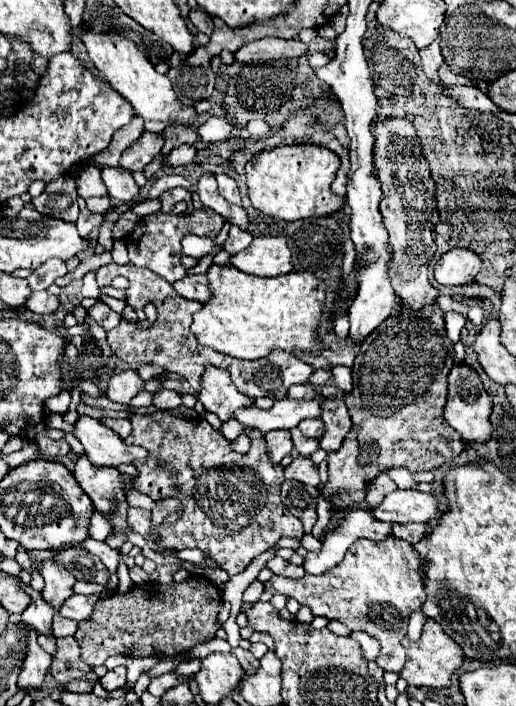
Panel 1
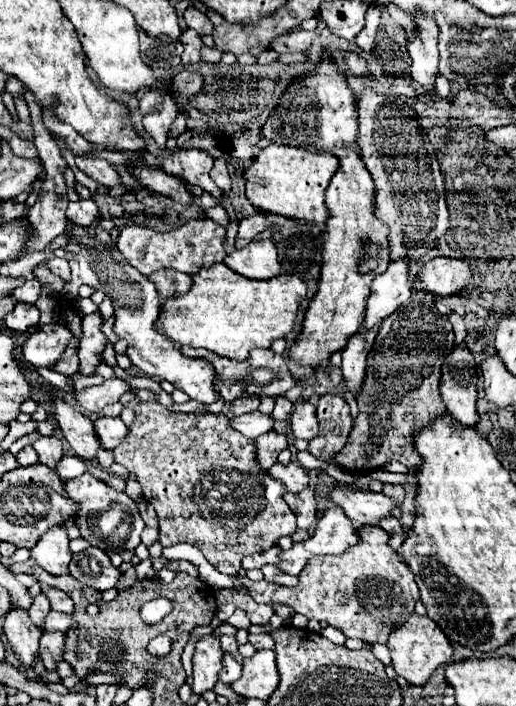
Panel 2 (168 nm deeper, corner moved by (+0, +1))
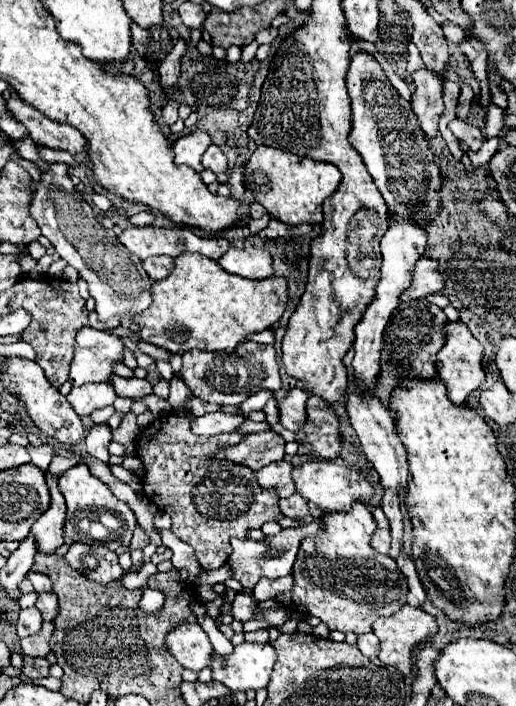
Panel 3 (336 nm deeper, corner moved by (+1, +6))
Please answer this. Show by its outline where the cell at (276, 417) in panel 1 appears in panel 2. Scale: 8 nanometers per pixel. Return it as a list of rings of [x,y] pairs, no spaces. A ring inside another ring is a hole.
[[[250,411],[250,413],[244,413],[236,419],[232,419],[230,425],[234,429],[238,429],[242,435],[246,435],[250,439],[256,439],[256,437],[264,435],[266,431],[270,431],[274,427],[274,417],[264,415],[260,411]]]

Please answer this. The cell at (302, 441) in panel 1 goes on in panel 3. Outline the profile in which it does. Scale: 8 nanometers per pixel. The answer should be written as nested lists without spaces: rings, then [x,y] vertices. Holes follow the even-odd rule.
[[[250,419],[246,420],[237,428],[239,434],[250,434],[252,432],[270,430],[271,425],[265,420],[263,422],[254,422]]]

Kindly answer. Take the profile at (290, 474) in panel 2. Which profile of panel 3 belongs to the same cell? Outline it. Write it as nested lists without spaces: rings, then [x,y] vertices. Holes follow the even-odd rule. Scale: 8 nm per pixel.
[[[281,460],[281,462],[269,464],[261,470],[257,470],[255,476],[257,476],[257,482],[261,484],[261,488],[273,488],[273,490],[277,490],[279,498],[289,498],[295,492],[291,470],[293,470],[293,464],[287,460]]]

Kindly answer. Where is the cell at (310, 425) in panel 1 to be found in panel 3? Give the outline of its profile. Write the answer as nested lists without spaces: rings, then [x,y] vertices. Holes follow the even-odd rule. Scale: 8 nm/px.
[[[291,388],[283,400],[279,400],[279,422],[291,430],[297,432],[305,424],[305,402],[309,394],[301,388]]]

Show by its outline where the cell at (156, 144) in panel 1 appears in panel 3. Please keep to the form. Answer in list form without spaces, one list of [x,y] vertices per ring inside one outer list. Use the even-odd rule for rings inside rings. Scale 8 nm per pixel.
[[[179,38],[177,44],[173,46],[173,50],[159,62],[159,80],[165,88],[171,88],[177,82],[177,78],[181,74],[179,66],[181,66],[181,56],[185,54],[185,48],[187,48],[185,42]]]

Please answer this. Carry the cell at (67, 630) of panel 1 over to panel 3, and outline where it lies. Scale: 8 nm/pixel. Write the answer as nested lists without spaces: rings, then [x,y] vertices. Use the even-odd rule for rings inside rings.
[[[45,592],[45,594],[37,594],[37,602],[35,608],[43,614],[43,620],[53,622],[53,618],[57,616],[57,596],[53,592]]]

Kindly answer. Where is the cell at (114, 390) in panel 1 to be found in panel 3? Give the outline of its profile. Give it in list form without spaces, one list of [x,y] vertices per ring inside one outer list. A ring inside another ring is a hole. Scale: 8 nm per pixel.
[[[99,382],[99,384],[83,384],[79,388],[73,388],[67,396],[69,404],[79,416],[89,416],[91,412],[111,406],[115,402],[117,394],[111,384]]]

